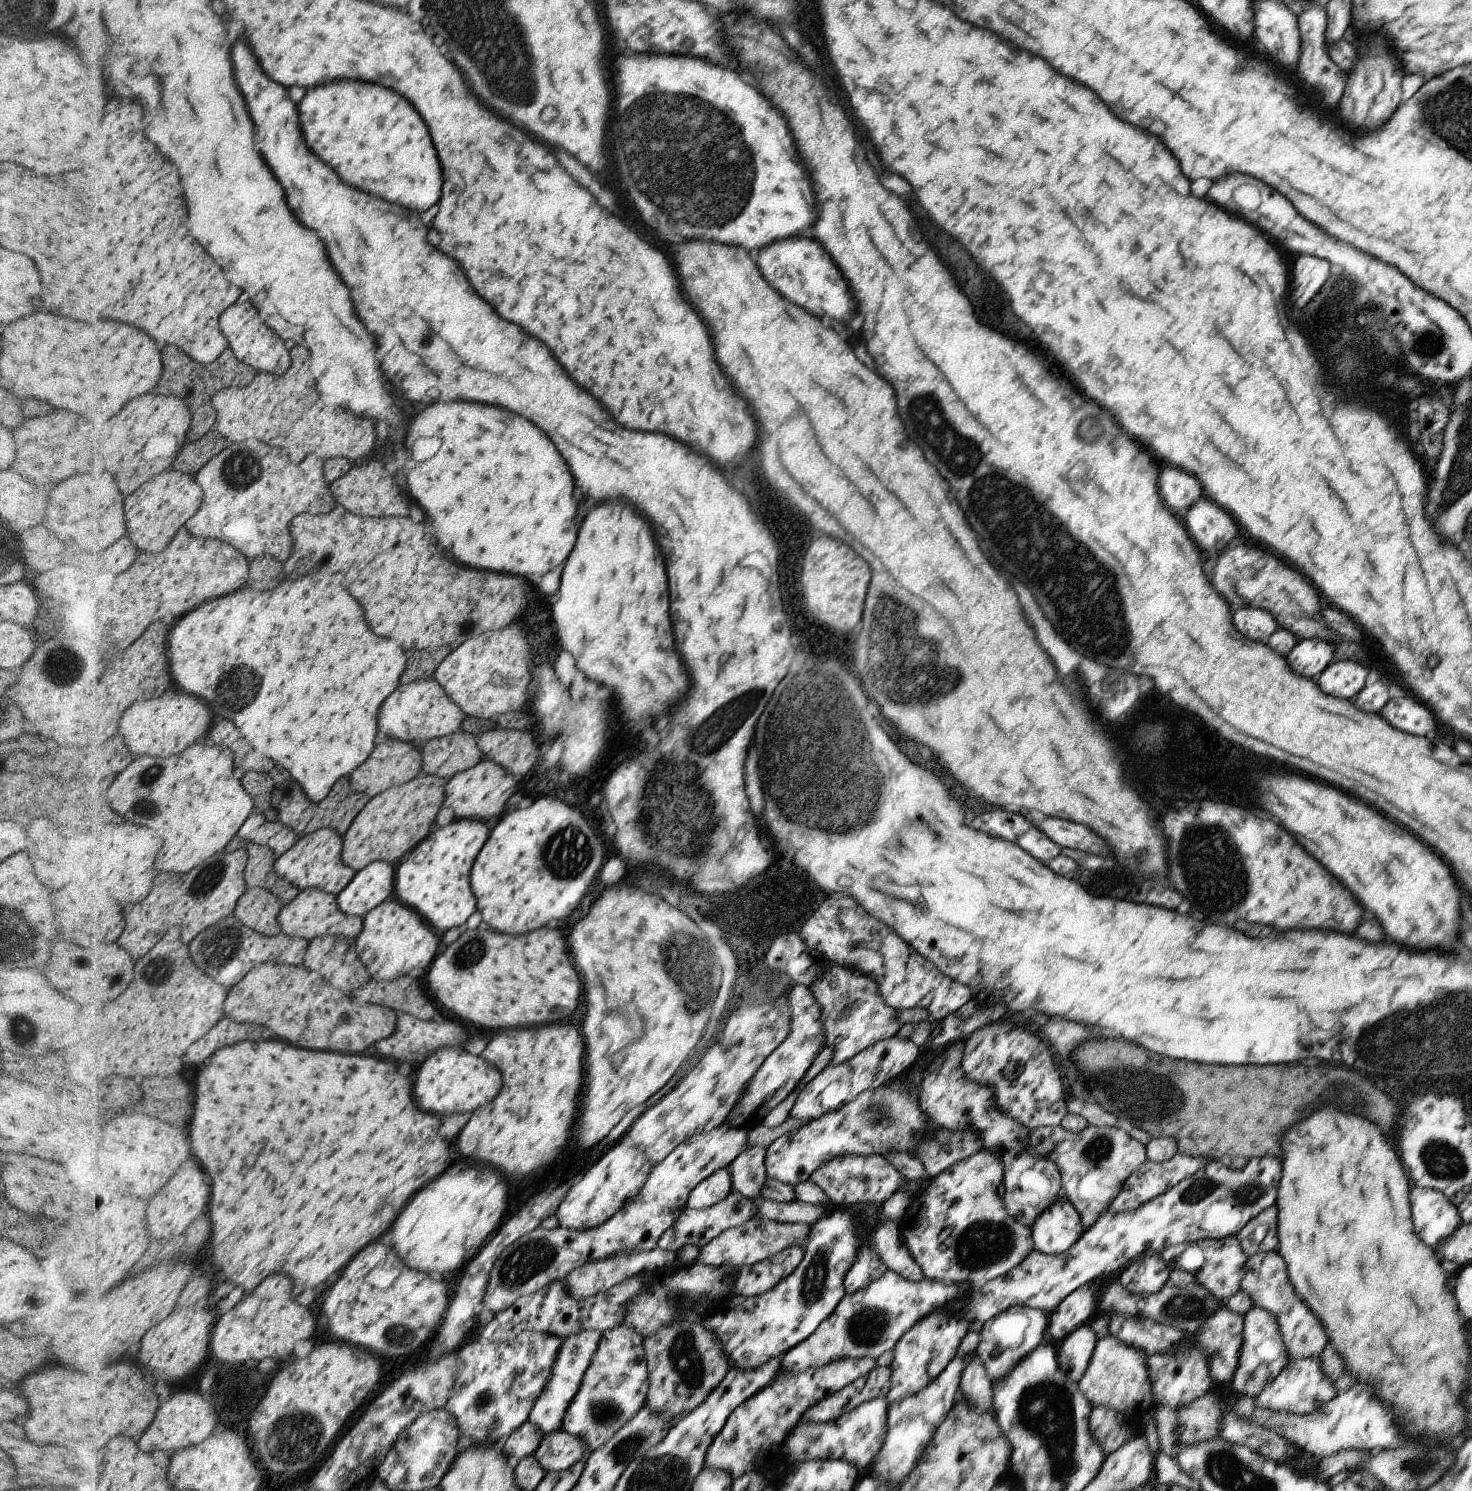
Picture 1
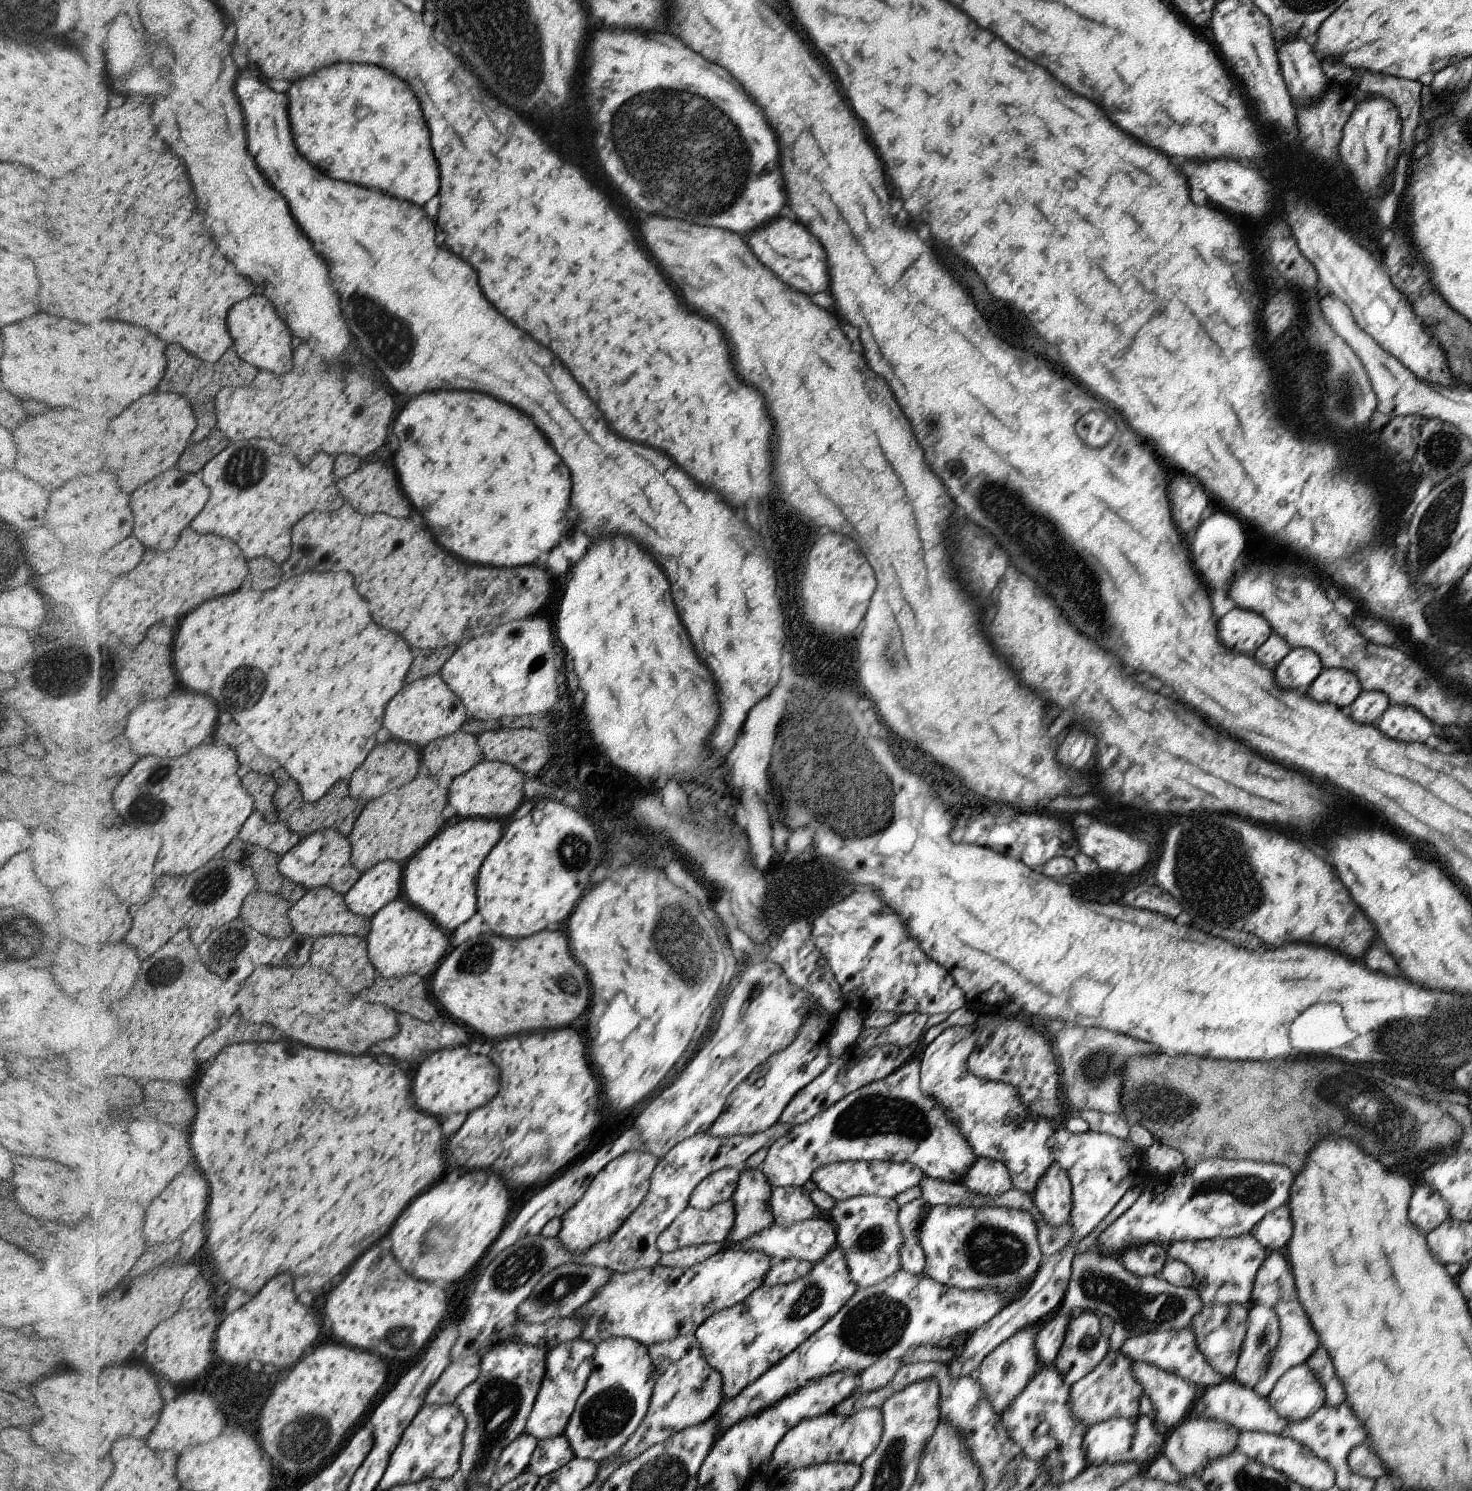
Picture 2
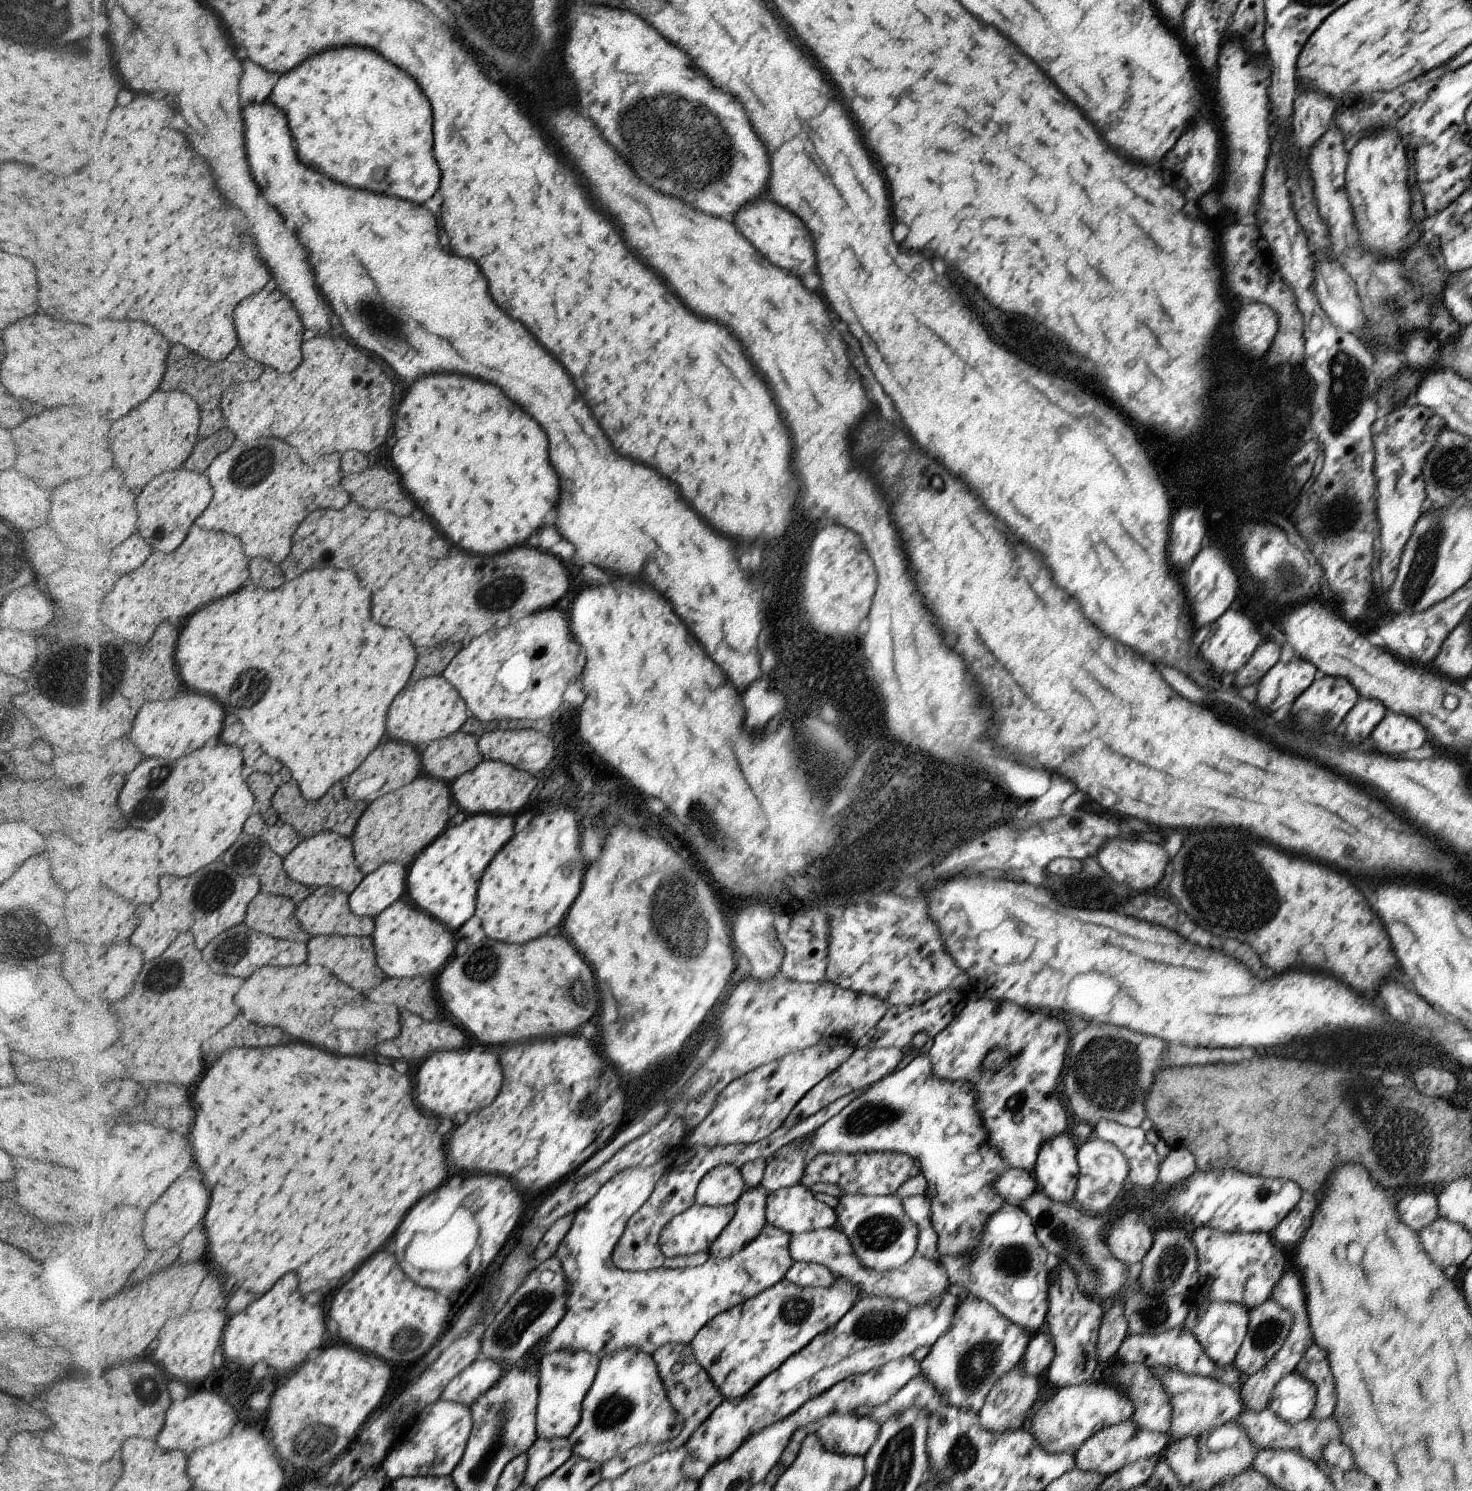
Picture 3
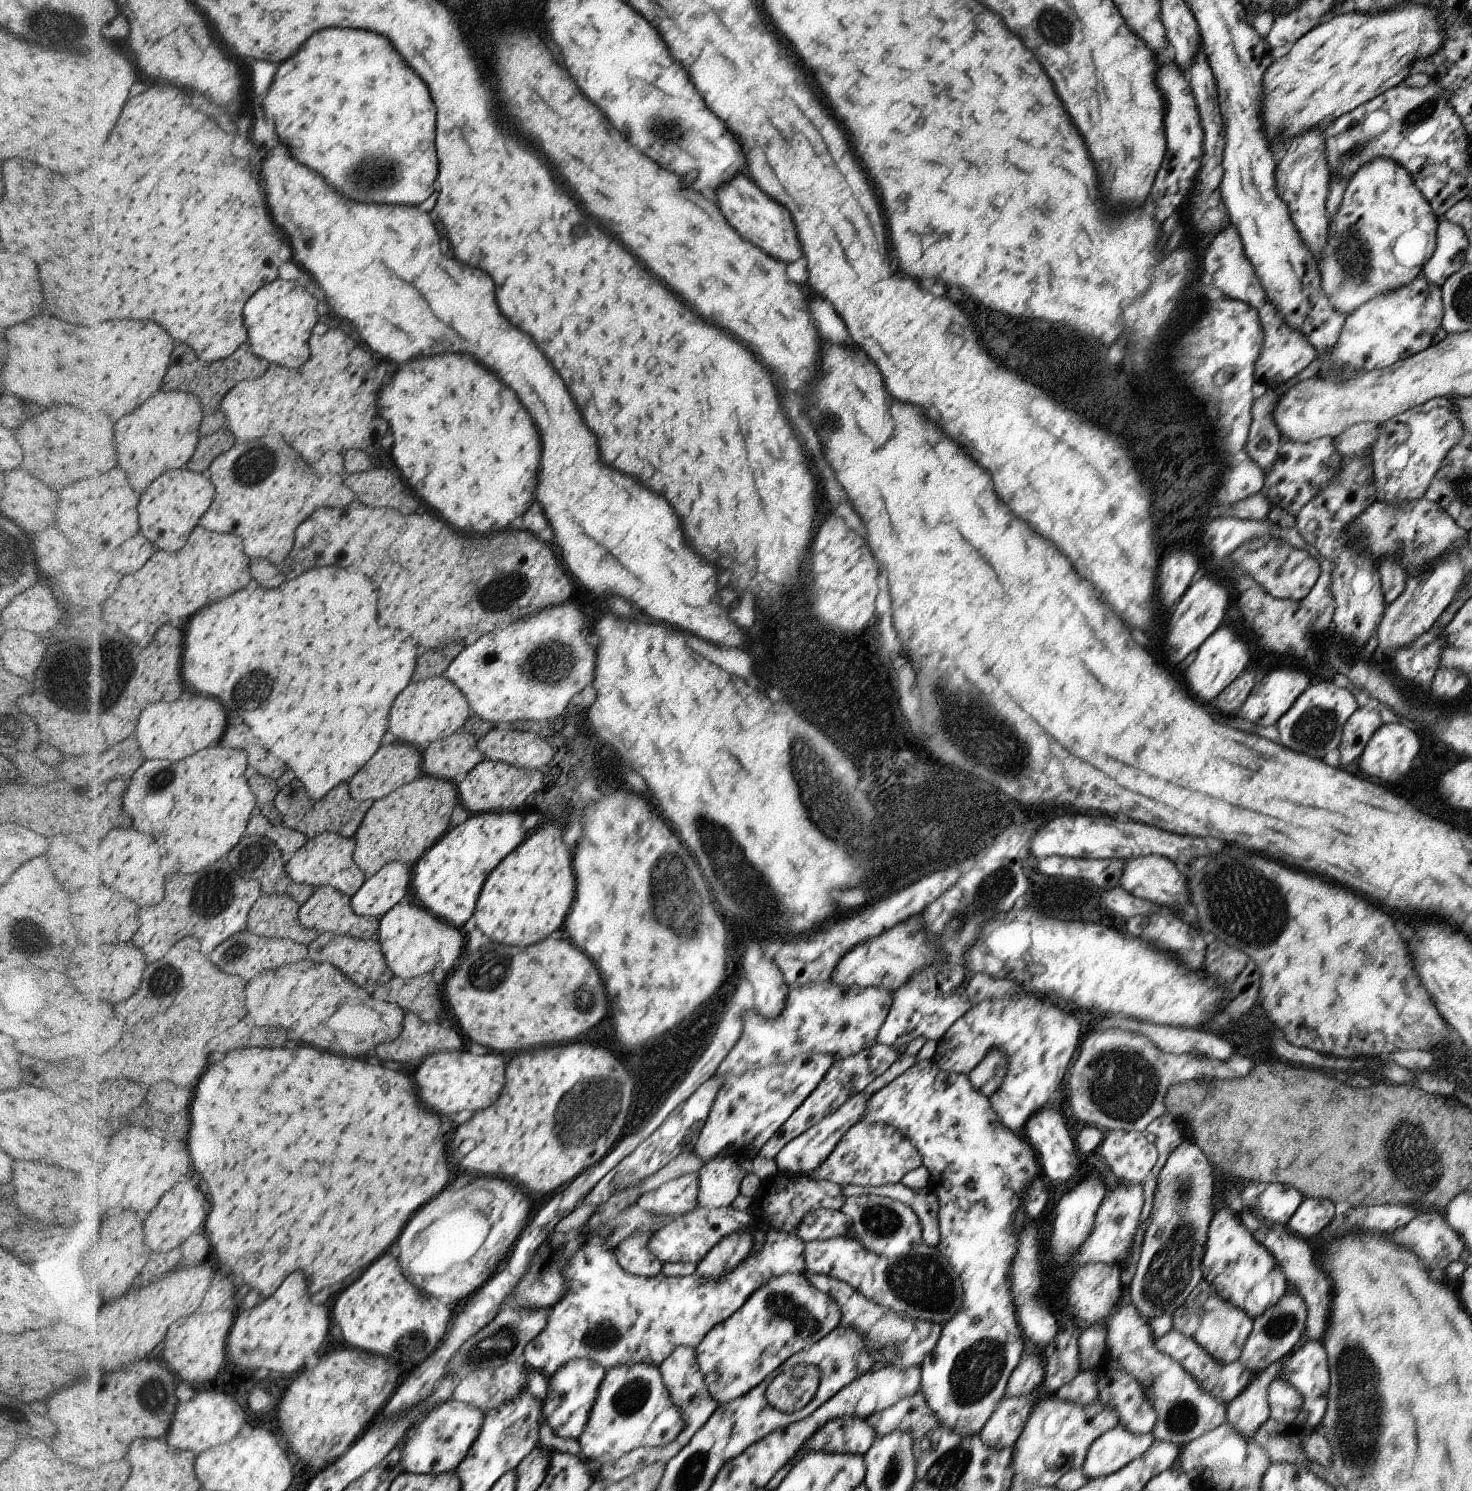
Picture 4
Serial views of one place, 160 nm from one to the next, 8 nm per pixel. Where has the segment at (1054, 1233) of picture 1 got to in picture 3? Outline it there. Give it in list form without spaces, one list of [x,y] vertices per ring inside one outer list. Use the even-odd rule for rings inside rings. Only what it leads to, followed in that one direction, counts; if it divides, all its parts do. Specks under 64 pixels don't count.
[[[1064,1130],[1046,1142],[1037,1156],[1032,1175],[1038,1190],[1050,1200],[1068,1203],[1077,1193],[1078,1162],[1074,1143]]]

